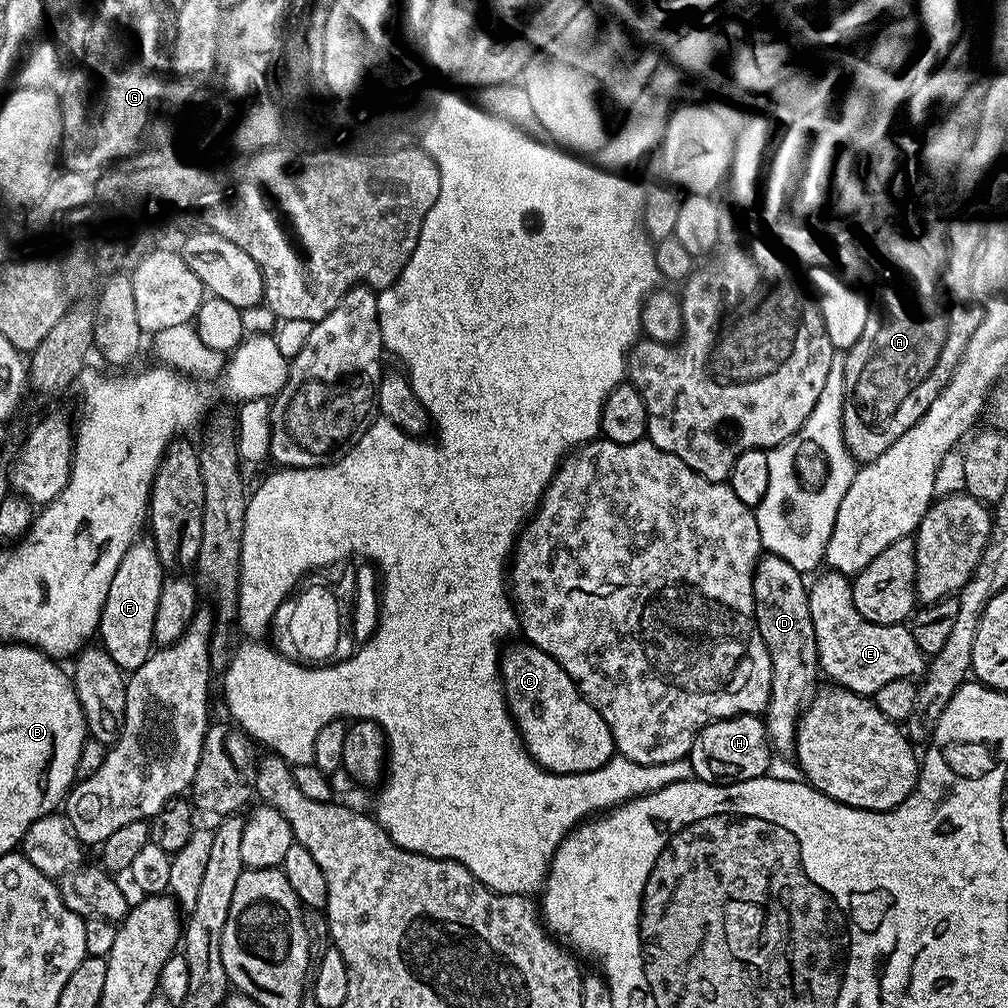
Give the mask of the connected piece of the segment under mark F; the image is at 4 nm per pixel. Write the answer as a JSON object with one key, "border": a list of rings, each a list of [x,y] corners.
{"border":[[[137,538],[122,554],[114,578],[110,578],[110,590],[106,594],[104,609],[100,615],[98,640],[104,652],[118,665],[120,671],[129,674],[146,662],[153,651],[154,614],[158,606],[158,594],[166,579],[156,548],[151,539]]]}

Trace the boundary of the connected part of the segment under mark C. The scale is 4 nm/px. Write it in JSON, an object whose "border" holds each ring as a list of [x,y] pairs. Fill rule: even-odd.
{"border":[[[527,642],[519,643],[509,652],[507,649],[501,655],[500,678],[504,682],[504,696],[508,700],[508,711],[512,713],[528,753],[550,772],[574,774],[598,770],[598,766],[606,763],[616,752],[616,743],[612,740],[610,726],[606,726],[602,714],[598,714],[598,710],[594,710],[594,706],[586,702],[586,698],[578,690],[570,674],[562,670],[562,666],[553,656]]]}

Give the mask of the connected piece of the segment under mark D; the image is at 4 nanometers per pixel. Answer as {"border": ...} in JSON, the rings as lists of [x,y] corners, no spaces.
{"border":[[[761,555],[756,562],[756,573],[752,575],[752,593],[756,599],[756,625],[766,642],[770,654],[772,681],[770,698],[764,726],[768,732],[768,742],[777,753],[791,753],[796,747],[796,726],[817,687],[818,646],[814,638],[814,622],[810,618],[808,588],[805,577],[778,556]]]}

